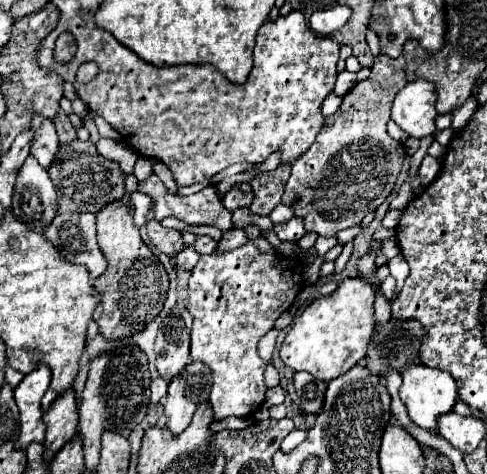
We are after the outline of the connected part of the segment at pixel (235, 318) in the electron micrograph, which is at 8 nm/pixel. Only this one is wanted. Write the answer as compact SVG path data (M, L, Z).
M256 225L244 227L248 235L248 245L236 247L232 251L202 255L196 267L192 269L192 277L188 283L188 311L194 317L192 325L192 359L202 361L212 369L214 385L210 393L210 403L214 411L214 419L222 421L226 417L246 417L256 413L266 395L264 385L264 369L266 361L258 355L258 341L274 327L274 321L294 303L298 291L302 289L302 263L292 257L282 257L276 253L264 253L254 245L254 239L260 237L260 229Z

